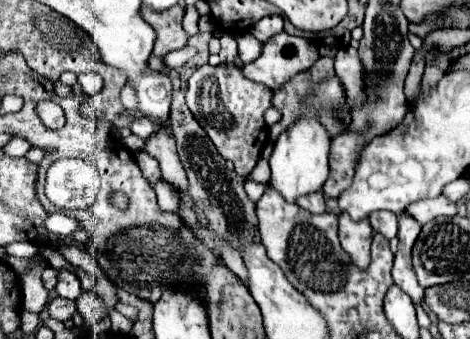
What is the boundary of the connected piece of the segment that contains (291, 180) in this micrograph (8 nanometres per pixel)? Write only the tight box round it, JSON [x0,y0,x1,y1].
[268,76,344,202]

